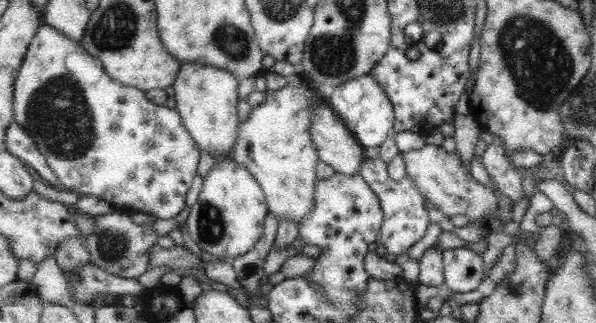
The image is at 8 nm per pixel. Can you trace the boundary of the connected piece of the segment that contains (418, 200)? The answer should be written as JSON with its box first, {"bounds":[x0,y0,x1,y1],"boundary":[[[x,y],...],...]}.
{"bounds":[360,157,431,255],"boundary":[[[380,157],[365,161],[360,170],[360,175],[370,183],[371,188],[378,194],[382,202],[385,214],[380,242],[386,250],[394,255],[409,254],[409,250],[425,238],[427,226],[431,224],[429,212],[425,208],[426,197],[416,185],[416,182],[407,174],[400,181],[391,178],[388,164],[383,162]]]}

